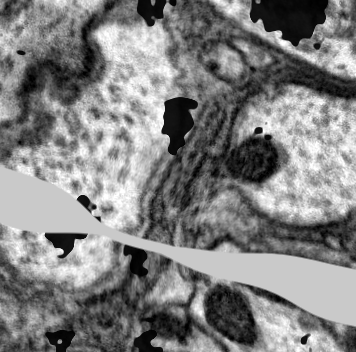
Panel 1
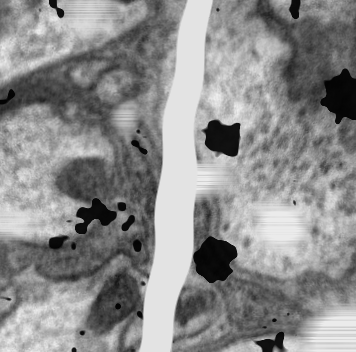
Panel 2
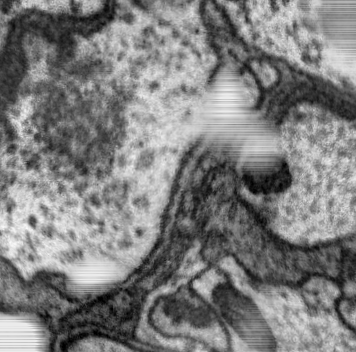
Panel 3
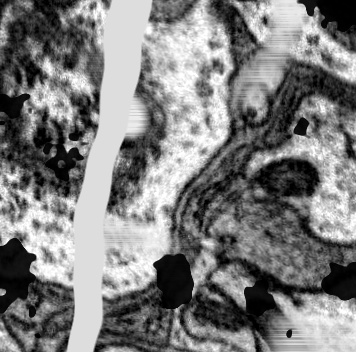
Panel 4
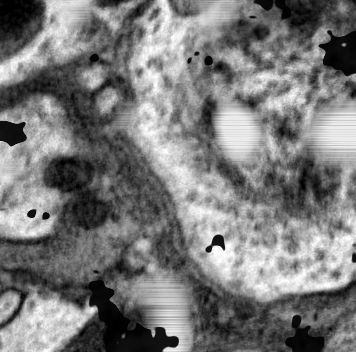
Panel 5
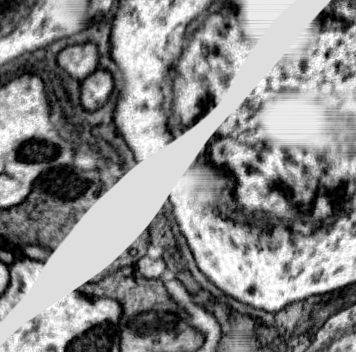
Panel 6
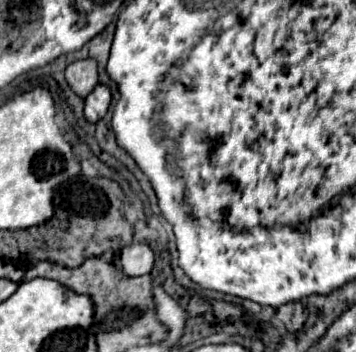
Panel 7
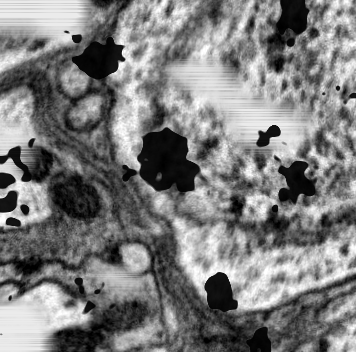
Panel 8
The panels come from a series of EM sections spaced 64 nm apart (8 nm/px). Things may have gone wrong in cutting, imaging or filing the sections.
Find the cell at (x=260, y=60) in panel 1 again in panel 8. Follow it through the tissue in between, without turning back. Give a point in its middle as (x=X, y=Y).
(x=74, y=75)

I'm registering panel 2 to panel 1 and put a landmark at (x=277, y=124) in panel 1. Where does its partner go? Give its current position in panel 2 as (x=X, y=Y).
(x=63, y=148)

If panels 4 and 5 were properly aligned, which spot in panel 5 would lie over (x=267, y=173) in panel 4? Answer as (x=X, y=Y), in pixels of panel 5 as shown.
(x=97, y=170)

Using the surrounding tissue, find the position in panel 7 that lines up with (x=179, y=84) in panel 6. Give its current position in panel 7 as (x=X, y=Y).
(x=190, y=94)

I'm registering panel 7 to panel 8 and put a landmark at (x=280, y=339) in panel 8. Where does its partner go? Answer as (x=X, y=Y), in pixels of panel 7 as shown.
(x=292, y=339)

